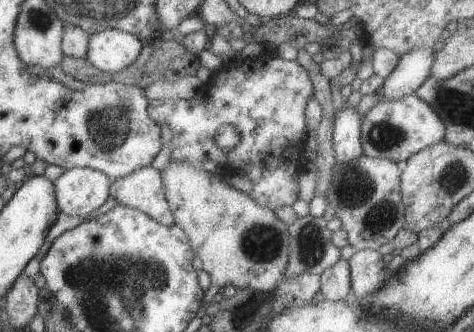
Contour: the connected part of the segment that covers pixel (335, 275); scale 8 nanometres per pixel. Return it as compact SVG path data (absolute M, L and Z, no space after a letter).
M339 258L319 275L320 293L327 301L338 302L353 296L347 260Z

